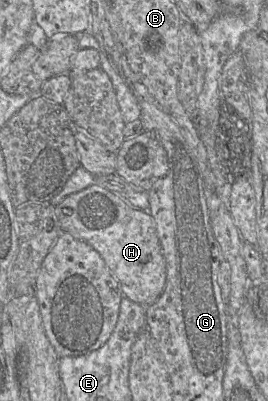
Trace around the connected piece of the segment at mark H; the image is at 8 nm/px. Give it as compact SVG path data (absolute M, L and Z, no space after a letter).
M92 185L66 197L56 208L62 232L97 251L119 283L122 294L144 307L155 303L166 282L166 266L155 221L148 210L130 206L113 192Z

